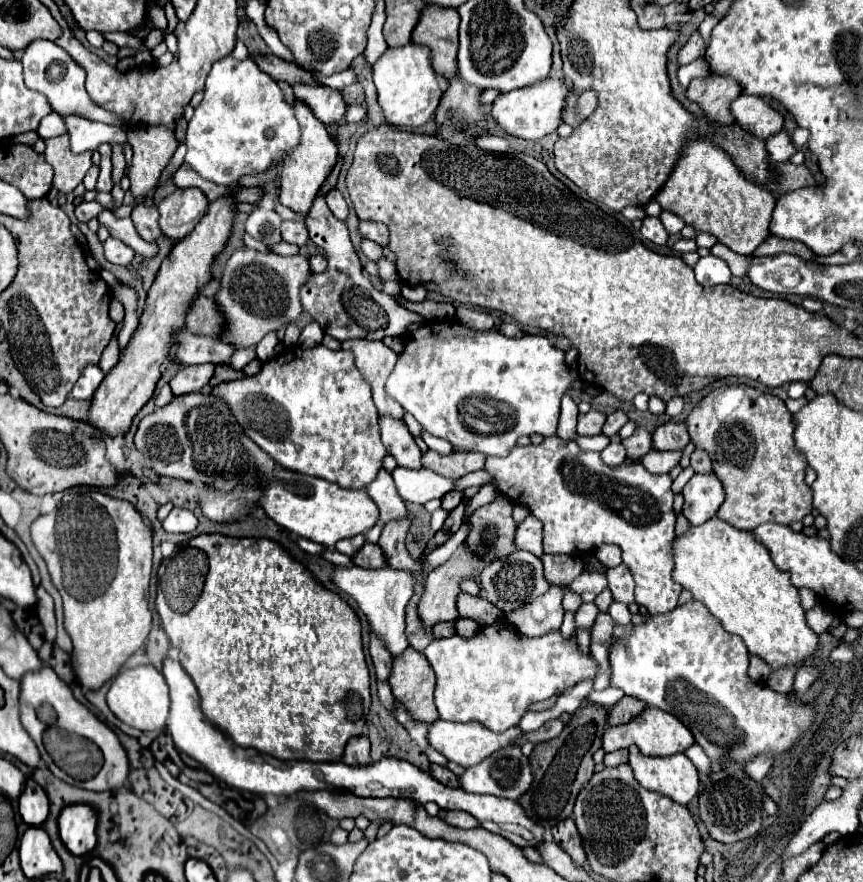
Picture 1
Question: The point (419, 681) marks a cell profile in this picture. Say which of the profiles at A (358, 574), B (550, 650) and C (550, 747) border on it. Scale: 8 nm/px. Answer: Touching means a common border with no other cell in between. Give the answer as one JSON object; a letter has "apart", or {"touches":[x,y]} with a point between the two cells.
{"A":{"touches":[402,653]},"B":{"touches":[435,684]},"C":"apart"}

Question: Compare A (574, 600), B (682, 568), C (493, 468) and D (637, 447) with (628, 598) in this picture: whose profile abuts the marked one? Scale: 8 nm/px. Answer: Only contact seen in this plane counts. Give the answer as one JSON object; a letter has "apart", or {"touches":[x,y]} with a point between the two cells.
{"A":"apart","B":"apart","C":{"touches":[633,579]},"D":"apart"}

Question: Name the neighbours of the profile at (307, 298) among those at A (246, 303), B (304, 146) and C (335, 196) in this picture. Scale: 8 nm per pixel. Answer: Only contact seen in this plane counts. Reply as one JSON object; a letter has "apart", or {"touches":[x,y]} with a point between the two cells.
{"A":{"touches":[299,292]},"B":{"touches":[311,205]},"C":{"touches":[331,211]}}

